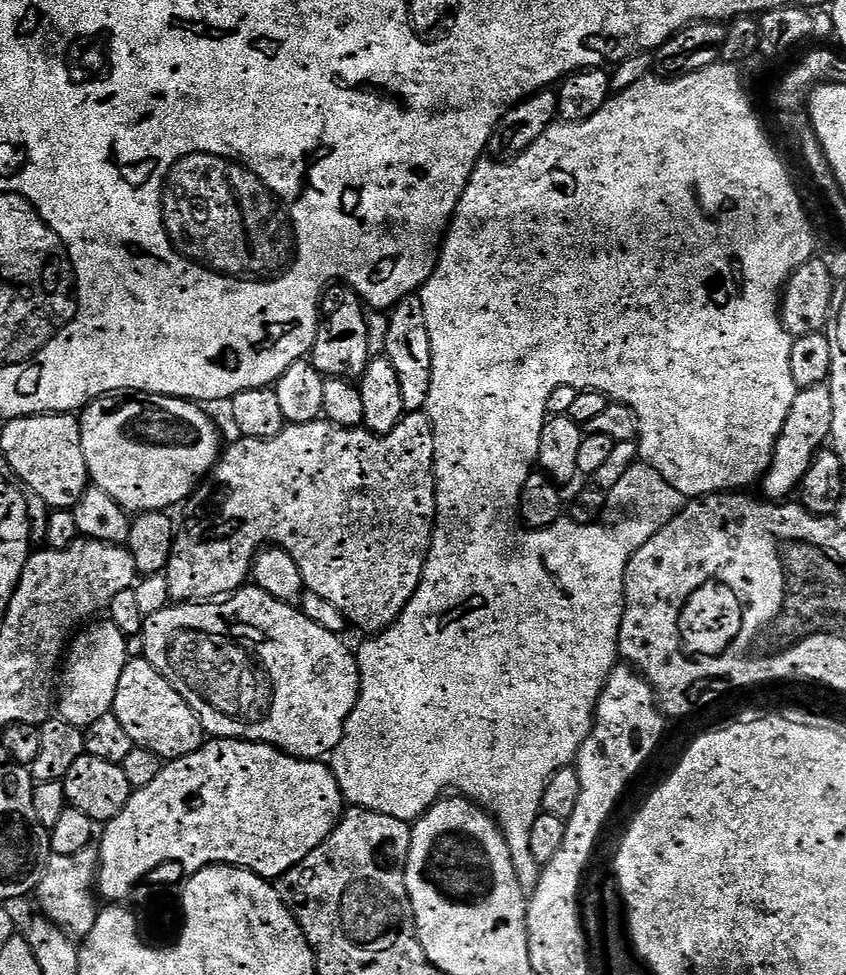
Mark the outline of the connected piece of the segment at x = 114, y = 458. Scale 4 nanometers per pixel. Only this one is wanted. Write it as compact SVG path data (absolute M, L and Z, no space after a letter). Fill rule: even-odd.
M109 394L100 397L99 400L92 401L79 413L80 433L82 434L82 454L86 454L86 466L88 467L88 478L93 484L97 484L118 506L122 506L130 514L139 514L141 512L162 512L172 510L183 504L194 492L198 485L215 469L216 461L220 459L222 443L220 444L220 432L216 429L216 424L203 412L199 403L191 400L180 400L177 396L149 396L147 394L136 394L125 404L120 404L121 397L116 394Z

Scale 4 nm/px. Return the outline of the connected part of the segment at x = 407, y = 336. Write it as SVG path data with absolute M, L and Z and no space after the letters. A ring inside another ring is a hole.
M419 294L403 296L397 304L392 305L387 316L388 329L384 332L384 348L388 351L385 352L386 358L394 366L394 374L398 374L405 413L421 411L428 403L432 381L430 330L426 330L426 310L422 307L422 298Z

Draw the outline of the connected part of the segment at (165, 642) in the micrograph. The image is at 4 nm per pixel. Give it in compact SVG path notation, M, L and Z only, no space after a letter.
M245 586L239 592L229 595L227 598L221 599L219 602L176 602L167 608L158 610L158 614L147 617L144 622L143 630L144 638L144 655L143 659L150 662L150 666L154 666L154 670L158 670L158 674L162 674L162 678L166 678L166 682L170 682L170 686L174 686L174 690L178 690L178 694L182 694L182 698L194 710L196 717L200 719L201 726L204 727L205 733L209 737L219 738L222 740L254 740L257 744L272 744L275 748L280 748L283 752L289 752L292 756L298 756L301 760L320 760L327 757L338 746L338 742L344 737L344 727L348 721L348 715L354 710L354 706L360 697L360 667L356 661L355 651L350 647L347 648L343 644L341 637L337 633L326 630L322 626L318 626L318 622L310 622L310 618L306 618L306 614L299 607L291 604L283 604L278 598L274 598L270 594L266 594L266 590L262 590L259 586Z

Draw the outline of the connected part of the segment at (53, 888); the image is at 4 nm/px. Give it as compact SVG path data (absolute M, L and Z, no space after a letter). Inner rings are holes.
M95 847L82 850L73 856L62 856L49 863L44 880L38 889L40 904L45 908L47 919L54 921L73 938L83 938L90 934L96 921L98 896L93 891L98 880L98 852Z

